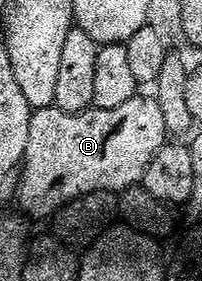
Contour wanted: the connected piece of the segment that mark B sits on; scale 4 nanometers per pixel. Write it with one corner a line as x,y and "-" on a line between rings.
136,94
124,101
124,105
116,105
112,109
93,105
85,111
65,111
53,105
33,108
28,125
28,141
20,164
22,176
18,179
19,201
34,215
50,215
72,200
89,195
91,191
122,193
127,187
141,184
142,175
148,169
152,157
168,139
160,105
157,99
146,95

